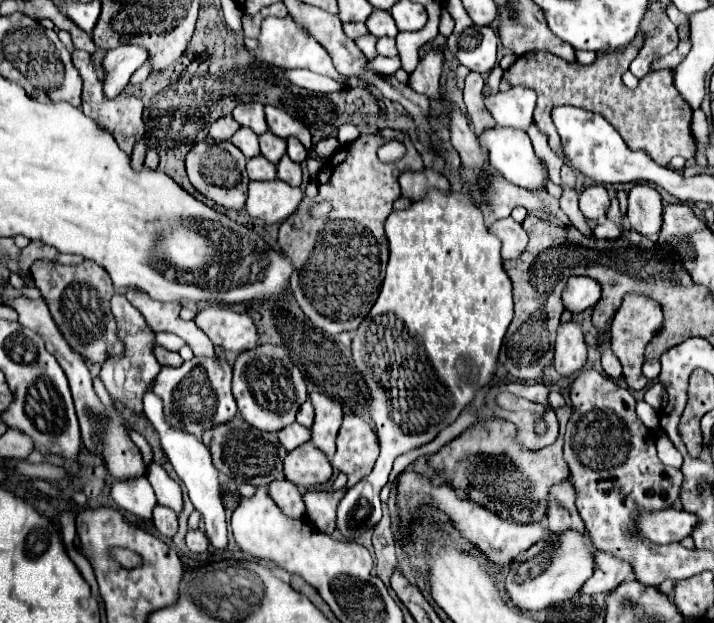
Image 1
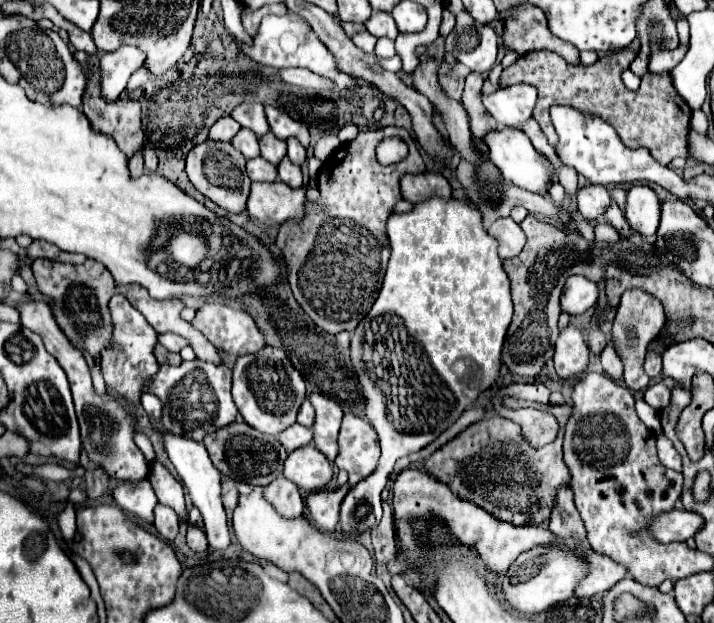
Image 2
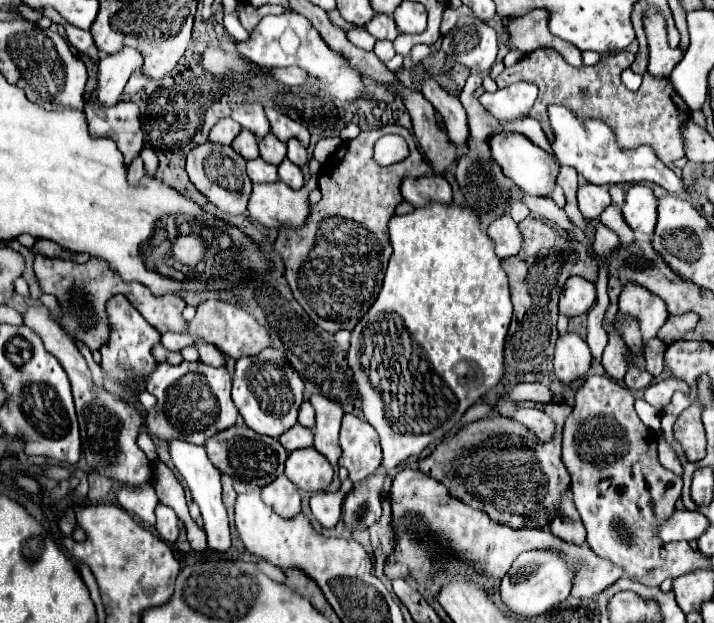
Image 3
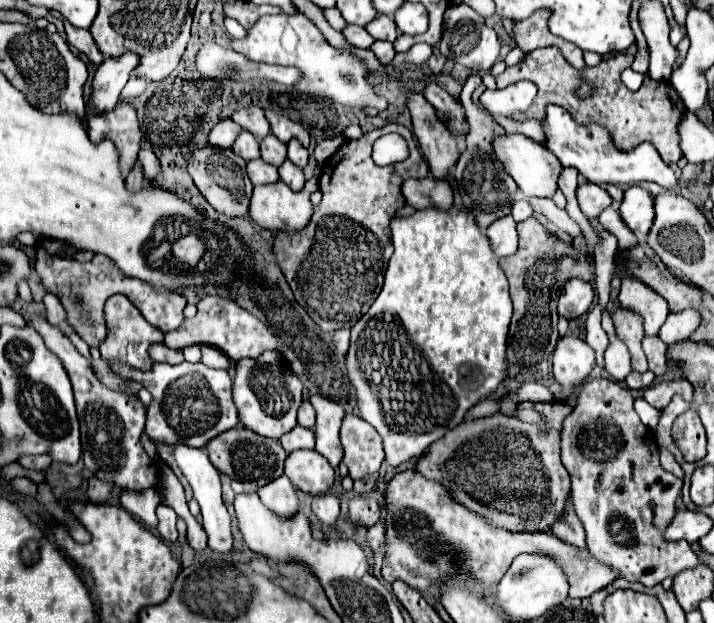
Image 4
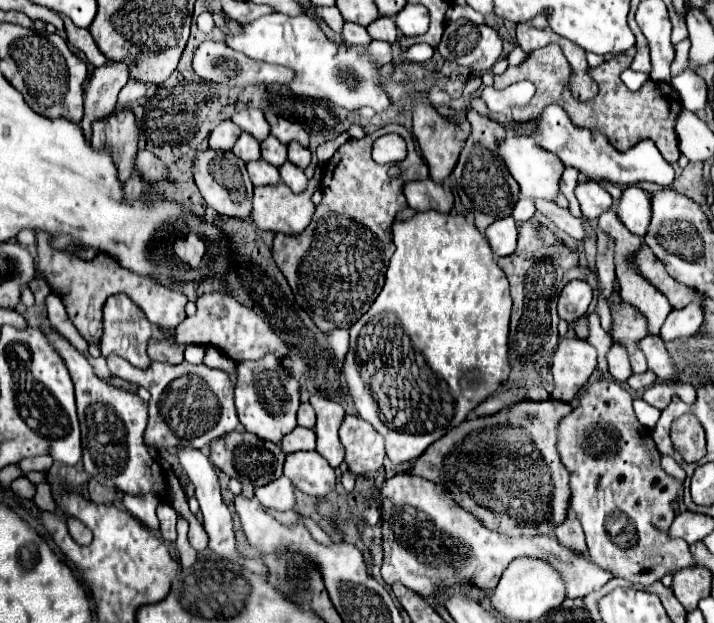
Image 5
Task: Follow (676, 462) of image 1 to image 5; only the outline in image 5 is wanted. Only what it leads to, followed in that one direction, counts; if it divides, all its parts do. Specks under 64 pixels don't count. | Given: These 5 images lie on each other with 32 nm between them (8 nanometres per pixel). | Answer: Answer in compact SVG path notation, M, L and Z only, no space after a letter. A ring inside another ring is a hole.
M662 456L662 468L664 468L664 472L668 472L674 480L678 480L680 484L684 484L686 474L684 474L684 470L682 470L670 456Z

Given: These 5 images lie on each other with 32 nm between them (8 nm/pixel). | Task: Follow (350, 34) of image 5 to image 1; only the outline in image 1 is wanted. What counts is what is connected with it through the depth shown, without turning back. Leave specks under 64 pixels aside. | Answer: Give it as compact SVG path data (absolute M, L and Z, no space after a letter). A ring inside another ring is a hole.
M364 34L362 38L356 38L356 46L368 56L374 58L376 56L376 48L374 48L374 36L372 34Z

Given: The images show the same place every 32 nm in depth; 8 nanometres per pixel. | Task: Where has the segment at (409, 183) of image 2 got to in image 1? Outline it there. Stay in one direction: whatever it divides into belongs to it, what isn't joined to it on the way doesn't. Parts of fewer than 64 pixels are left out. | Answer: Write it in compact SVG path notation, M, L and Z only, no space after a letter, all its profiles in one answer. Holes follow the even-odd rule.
M424 168L420 172L408 172L408 170L402 172L400 186L402 186L402 196L408 198L410 202L416 202L422 196L426 196L426 192L430 188L450 192L450 184L448 184L446 176L442 176L440 172L430 170L430 168Z

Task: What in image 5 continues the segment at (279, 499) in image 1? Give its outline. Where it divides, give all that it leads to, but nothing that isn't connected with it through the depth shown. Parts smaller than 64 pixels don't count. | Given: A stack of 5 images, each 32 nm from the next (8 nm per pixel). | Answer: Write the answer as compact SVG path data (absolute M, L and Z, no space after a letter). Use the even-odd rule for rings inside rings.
M286 476L278 478L266 486L256 488L254 494L262 506L268 506L274 510L292 510L294 508L294 486Z

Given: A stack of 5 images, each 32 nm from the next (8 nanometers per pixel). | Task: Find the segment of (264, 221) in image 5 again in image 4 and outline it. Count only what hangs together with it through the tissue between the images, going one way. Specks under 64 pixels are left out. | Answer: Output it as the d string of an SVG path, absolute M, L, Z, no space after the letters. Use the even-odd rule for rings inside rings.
M312 177L300 192L292 192L284 182L268 184L268 186L254 186L252 202L250 202L250 218L266 230L302 230L308 226L314 206L310 201L313 192L319 189L318 178Z

